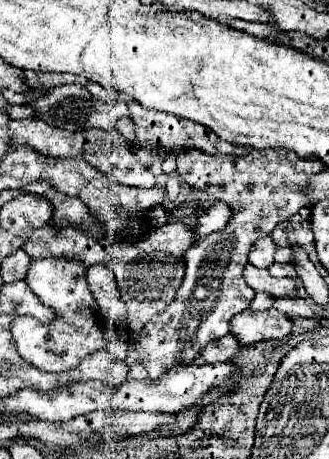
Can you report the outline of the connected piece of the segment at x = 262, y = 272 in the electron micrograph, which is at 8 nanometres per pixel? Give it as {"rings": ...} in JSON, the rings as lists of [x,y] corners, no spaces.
{"rings":[[[251,264],[245,266],[245,275],[243,275],[247,284],[256,292],[256,293],[269,293],[274,296],[293,297],[293,291],[295,288],[295,283],[292,279],[287,279],[287,291],[277,292],[278,283],[282,282],[279,279],[273,278],[268,269],[260,269]]]}

